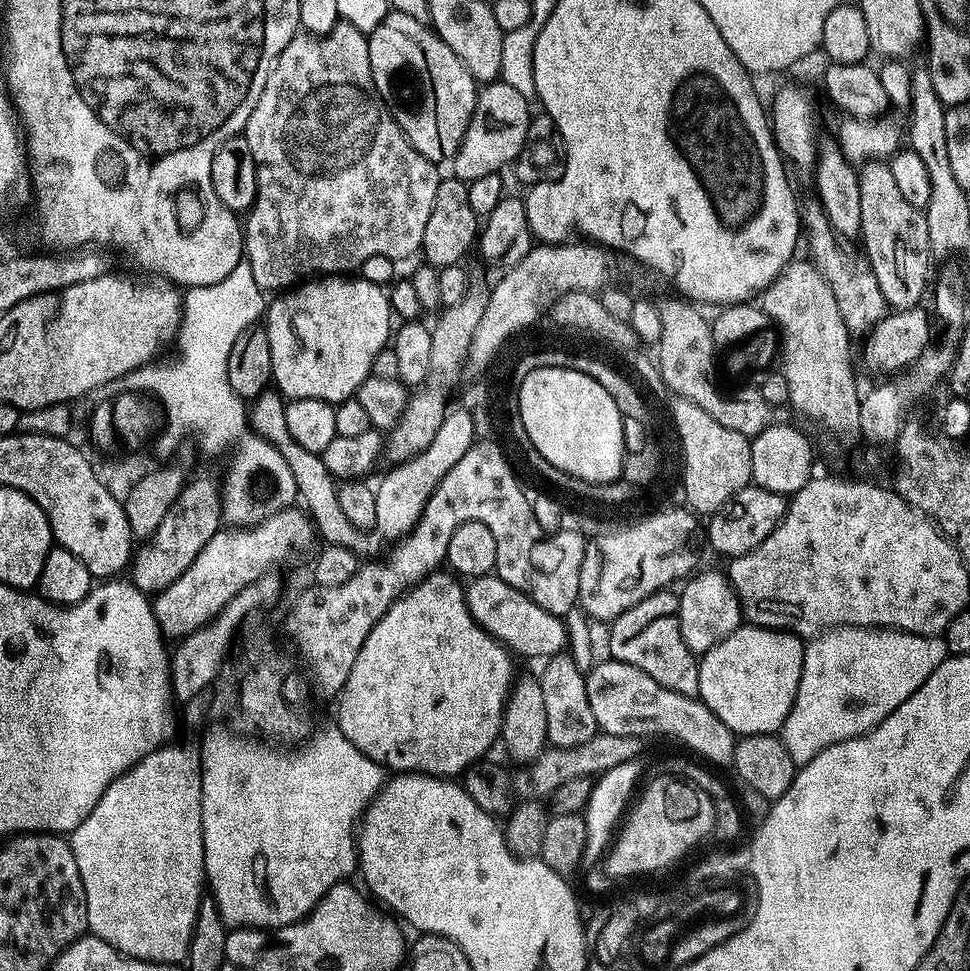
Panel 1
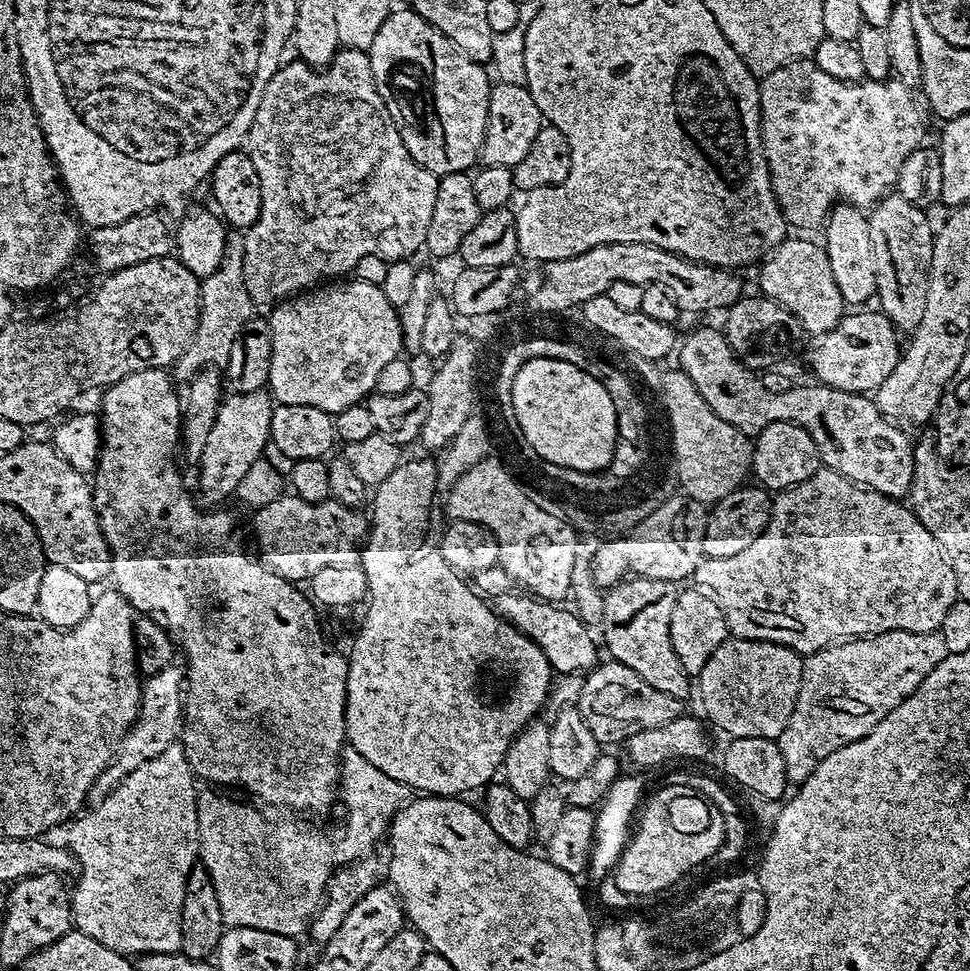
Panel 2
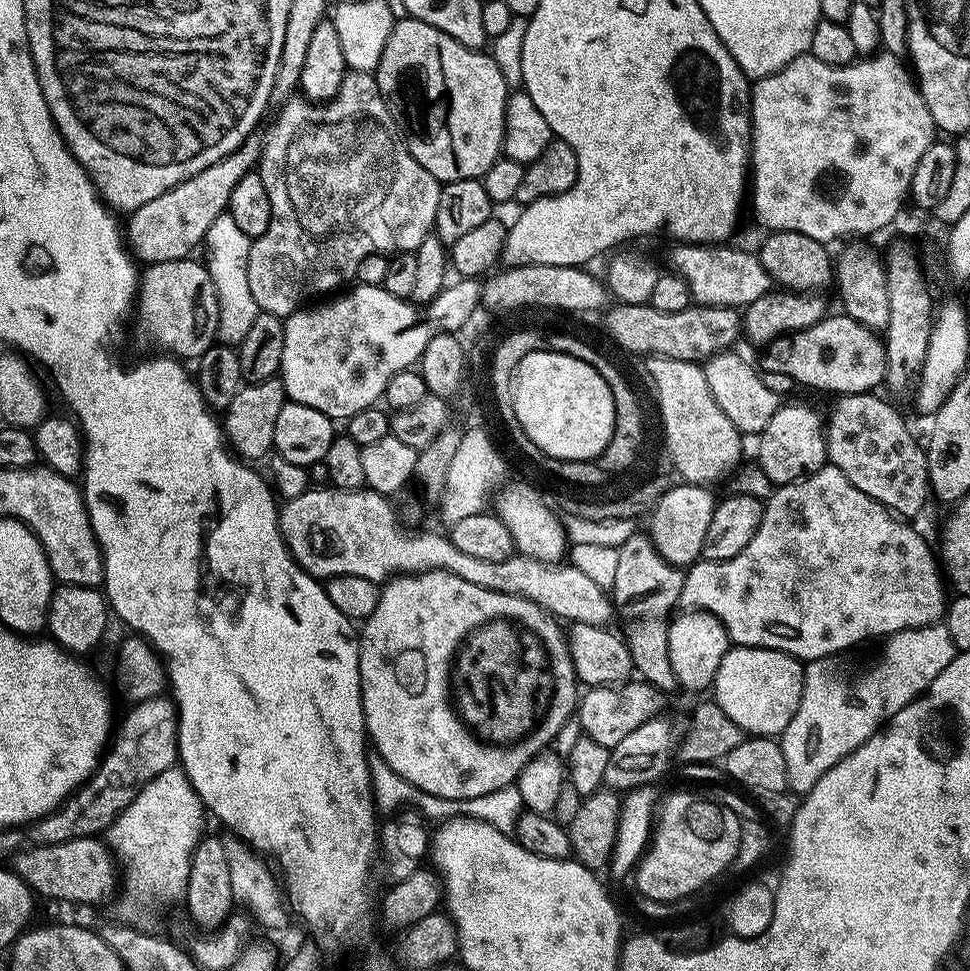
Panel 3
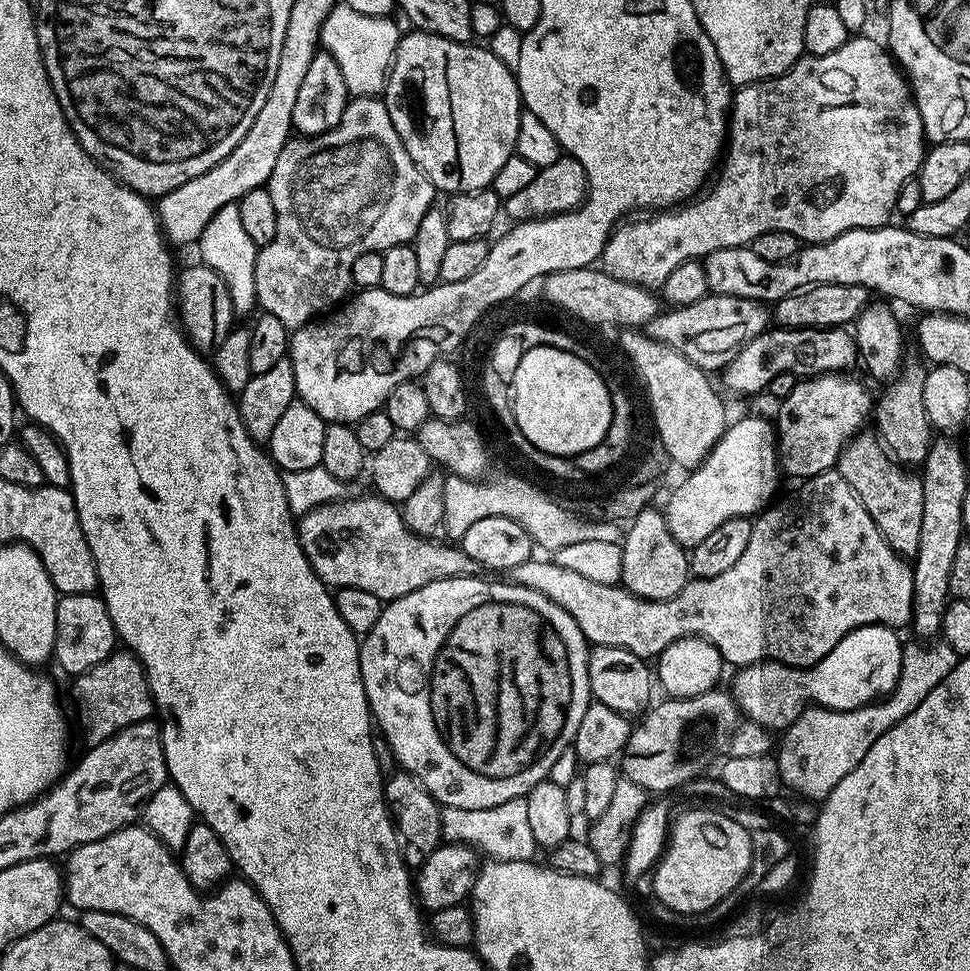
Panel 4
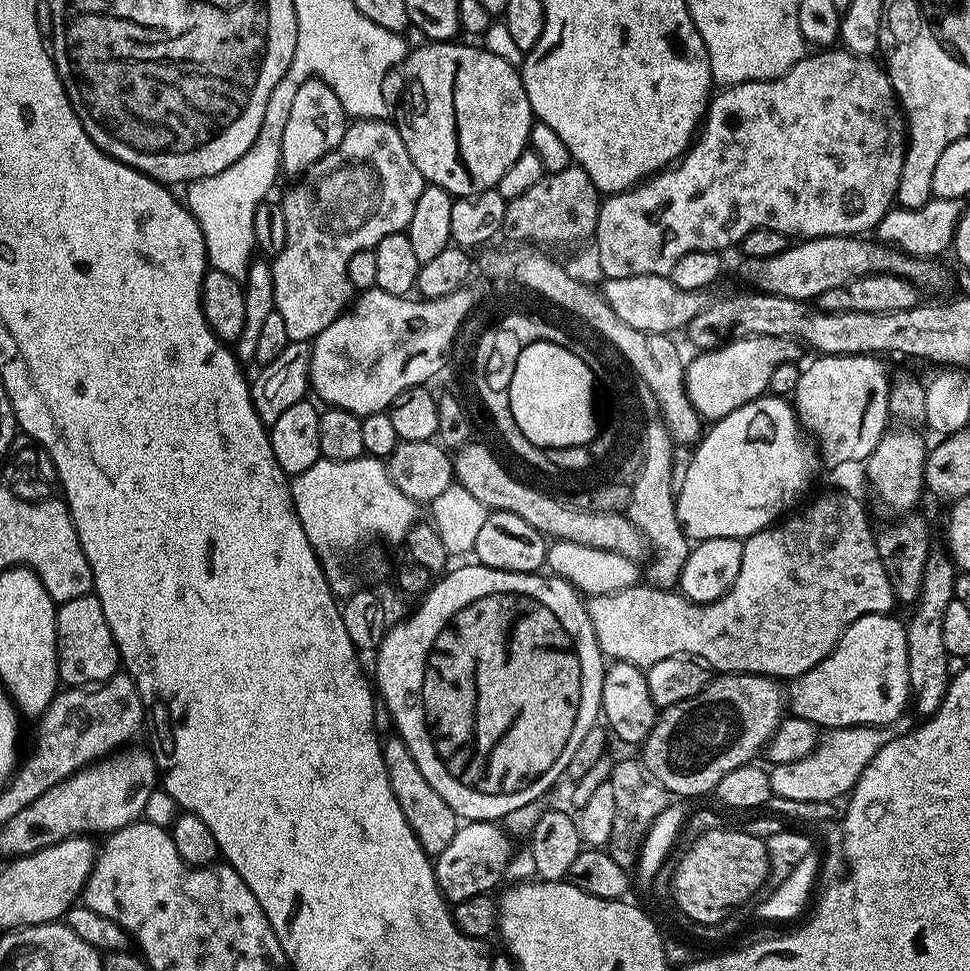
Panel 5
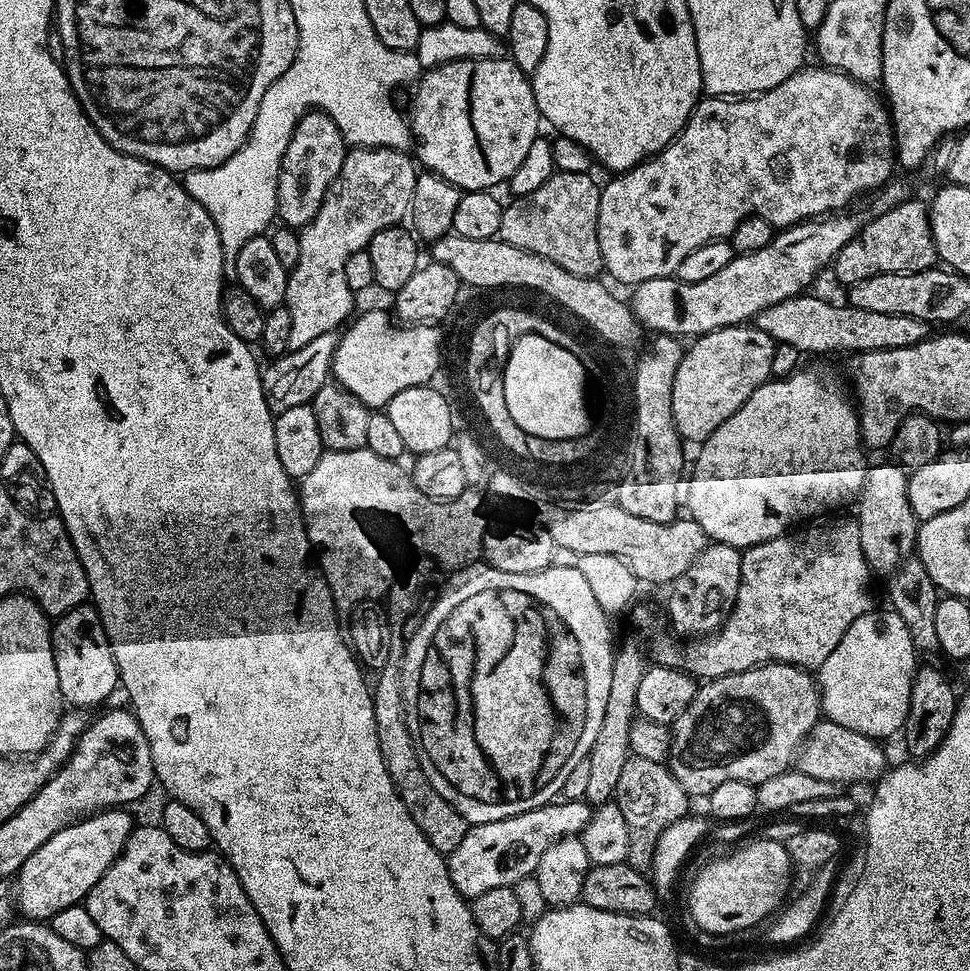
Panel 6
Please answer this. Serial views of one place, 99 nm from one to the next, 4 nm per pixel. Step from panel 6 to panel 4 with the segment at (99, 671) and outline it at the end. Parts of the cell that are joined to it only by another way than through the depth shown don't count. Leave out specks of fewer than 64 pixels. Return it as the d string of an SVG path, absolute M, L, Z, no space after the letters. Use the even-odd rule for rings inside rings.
M87 592L86 594L70 594L60 596L56 602L56 641L54 642L54 660L60 663L64 672L69 672L69 677L75 678L86 670L98 666L117 647L118 637L116 628L112 625L112 619L108 613L103 599L99 595Z

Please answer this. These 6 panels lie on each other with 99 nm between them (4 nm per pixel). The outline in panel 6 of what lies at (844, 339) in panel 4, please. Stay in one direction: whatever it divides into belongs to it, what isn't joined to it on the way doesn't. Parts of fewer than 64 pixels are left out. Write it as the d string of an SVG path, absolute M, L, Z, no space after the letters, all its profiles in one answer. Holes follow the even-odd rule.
M755 326L720 328L695 337L687 345L682 362L674 374L672 387L672 417L681 437L685 441L707 440L710 434L714 434L714 430L718 430L718 426L722 426L722 422L726 422L726 418L733 416L748 401L750 394L754 394L754 390L768 383L770 358L774 358L776 346L777 343L770 338L770 334Z

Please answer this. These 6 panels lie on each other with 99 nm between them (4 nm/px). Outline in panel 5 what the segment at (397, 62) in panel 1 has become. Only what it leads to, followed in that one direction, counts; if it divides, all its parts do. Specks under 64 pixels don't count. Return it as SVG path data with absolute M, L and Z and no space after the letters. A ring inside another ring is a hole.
M425 42L419 48L413 48L408 53L408 59L402 65L404 76L408 79L408 85L404 88L404 117L398 120L400 137L406 146L406 154L410 154L410 162L418 166L418 170L424 175L428 184L442 186L454 198L458 196L469 196L478 194L482 190L490 190L496 187L498 178L510 170L514 158L522 154L529 147L528 135L534 123L530 98L526 98L524 84L520 81L519 71L510 62L502 62L502 58L497 58L490 54L482 46L471 48L468 44L461 42Z

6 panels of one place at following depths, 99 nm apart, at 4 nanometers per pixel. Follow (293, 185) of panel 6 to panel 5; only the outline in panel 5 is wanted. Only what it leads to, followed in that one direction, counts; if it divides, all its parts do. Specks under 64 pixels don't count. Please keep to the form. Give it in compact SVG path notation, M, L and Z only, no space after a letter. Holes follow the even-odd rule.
M315 78L302 82L290 105L290 118L286 118L286 126L282 130L280 167L283 175L299 177L308 171L311 164L333 152L338 142L342 142L349 123L350 117L344 112L342 102L338 102L338 94L334 94L326 82Z

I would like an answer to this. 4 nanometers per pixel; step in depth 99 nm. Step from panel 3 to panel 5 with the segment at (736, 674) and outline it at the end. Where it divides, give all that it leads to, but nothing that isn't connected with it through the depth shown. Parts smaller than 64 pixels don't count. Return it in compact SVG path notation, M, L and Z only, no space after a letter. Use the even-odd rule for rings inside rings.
M870 614L853 622L842 633L833 650L818 666L795 677L786 688L786 700L791 715L808 720L824 730L834 728L882 728L895 725L896 719L910 704L908 686L908 659L906 658L907 627L892 614Z

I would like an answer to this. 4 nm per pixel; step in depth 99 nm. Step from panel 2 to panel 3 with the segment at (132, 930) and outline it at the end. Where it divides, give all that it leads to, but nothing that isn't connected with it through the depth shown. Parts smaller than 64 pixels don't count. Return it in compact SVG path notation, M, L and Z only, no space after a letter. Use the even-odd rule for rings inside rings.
M173 766L162 770L162 774L144 785L130 806L126 806L126 810L122 810L116 821L108 827L106 843L122 869L122 888L125 888L124 901L120 904L124 911L123 923L130 924L133 928L151 929L151 924L159 922L160 912L166 911L171 904L179 905L183 901L186 882L190 878L190 858L194 854L194 846L198 846L200 837L206 832L204 816L206 817L204 804L198 798L184 769Z

